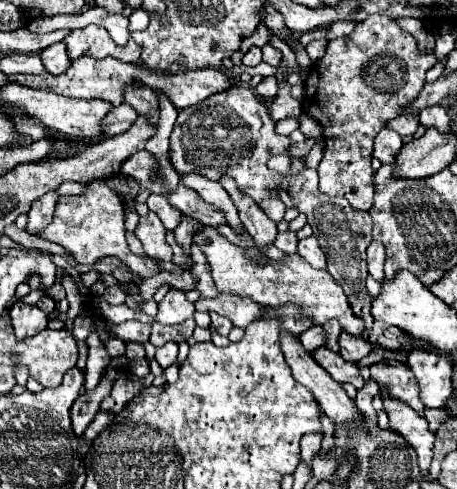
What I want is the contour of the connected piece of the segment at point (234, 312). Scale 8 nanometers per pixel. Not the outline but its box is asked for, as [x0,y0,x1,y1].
[195,293,269,329]

